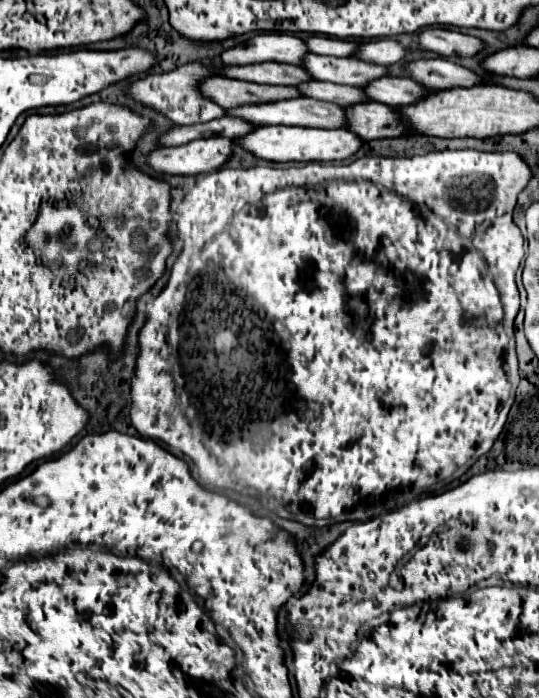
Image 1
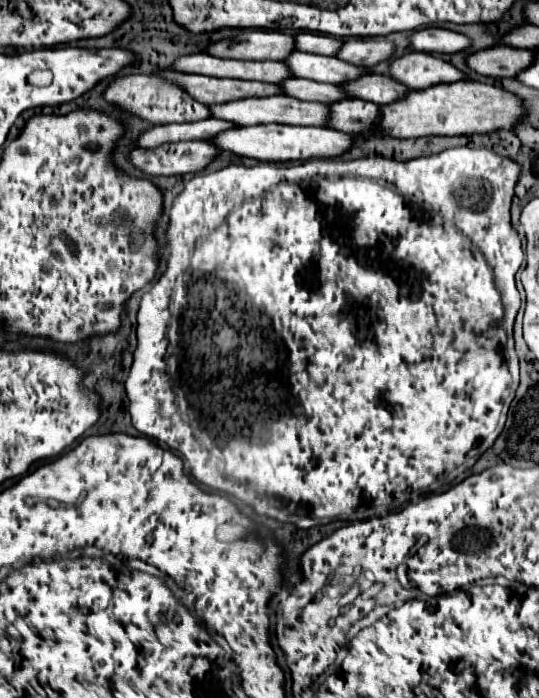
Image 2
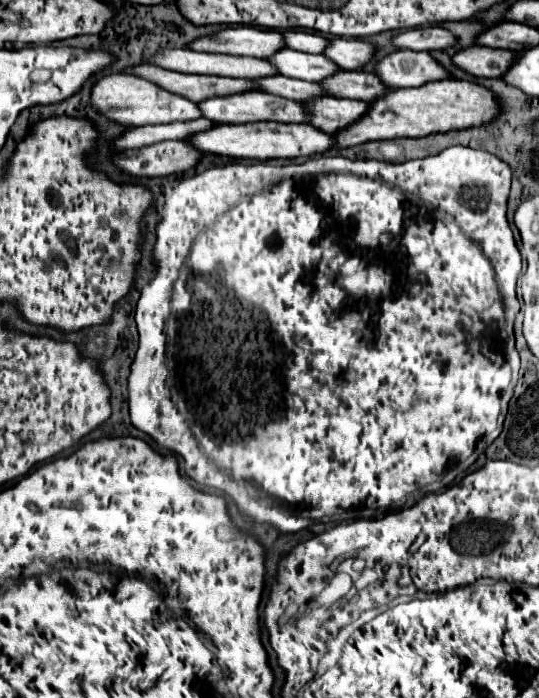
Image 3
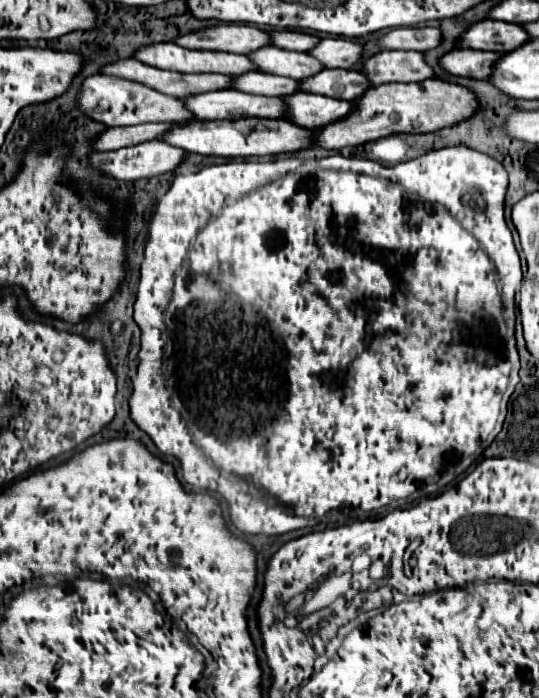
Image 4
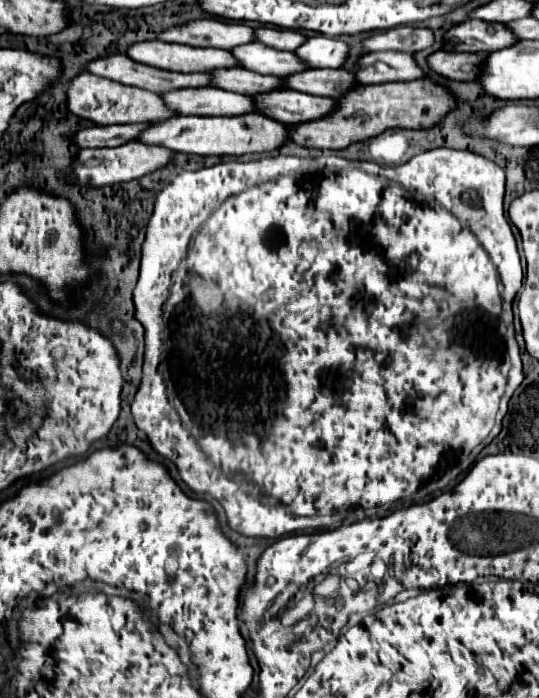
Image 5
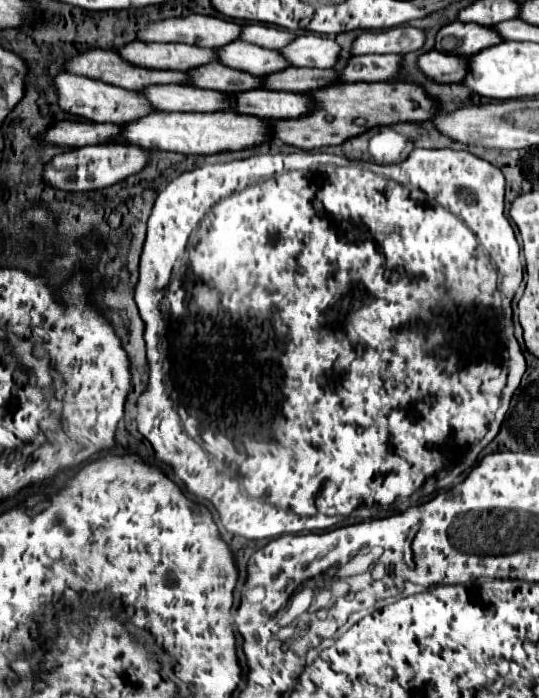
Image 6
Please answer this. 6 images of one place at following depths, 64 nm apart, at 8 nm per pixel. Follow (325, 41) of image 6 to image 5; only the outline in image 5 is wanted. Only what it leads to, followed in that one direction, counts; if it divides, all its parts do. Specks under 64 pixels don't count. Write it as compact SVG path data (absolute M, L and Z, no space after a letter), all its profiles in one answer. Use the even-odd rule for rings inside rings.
M312 36L296 48L300 62L308 68L340 68L346 60L348 46L342 40L328 36Z

